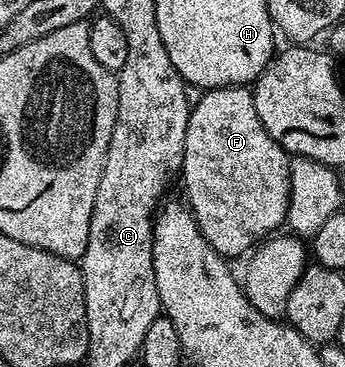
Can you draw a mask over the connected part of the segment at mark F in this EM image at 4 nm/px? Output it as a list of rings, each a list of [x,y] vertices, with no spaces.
[[[222,85],[202,92],[199,103],[190,108],[185,153],[181,156],[179,170],[180,176],[185,176],[184,200],[193,210],[199,231],[222,257],[234,259],[240,253],[248,254],[254,246],[280,230],[280,225],[286,224],[290,160],[290,154],[285,152],[282,145],[267,135],[255,111],[255,99],[248,88]]]

